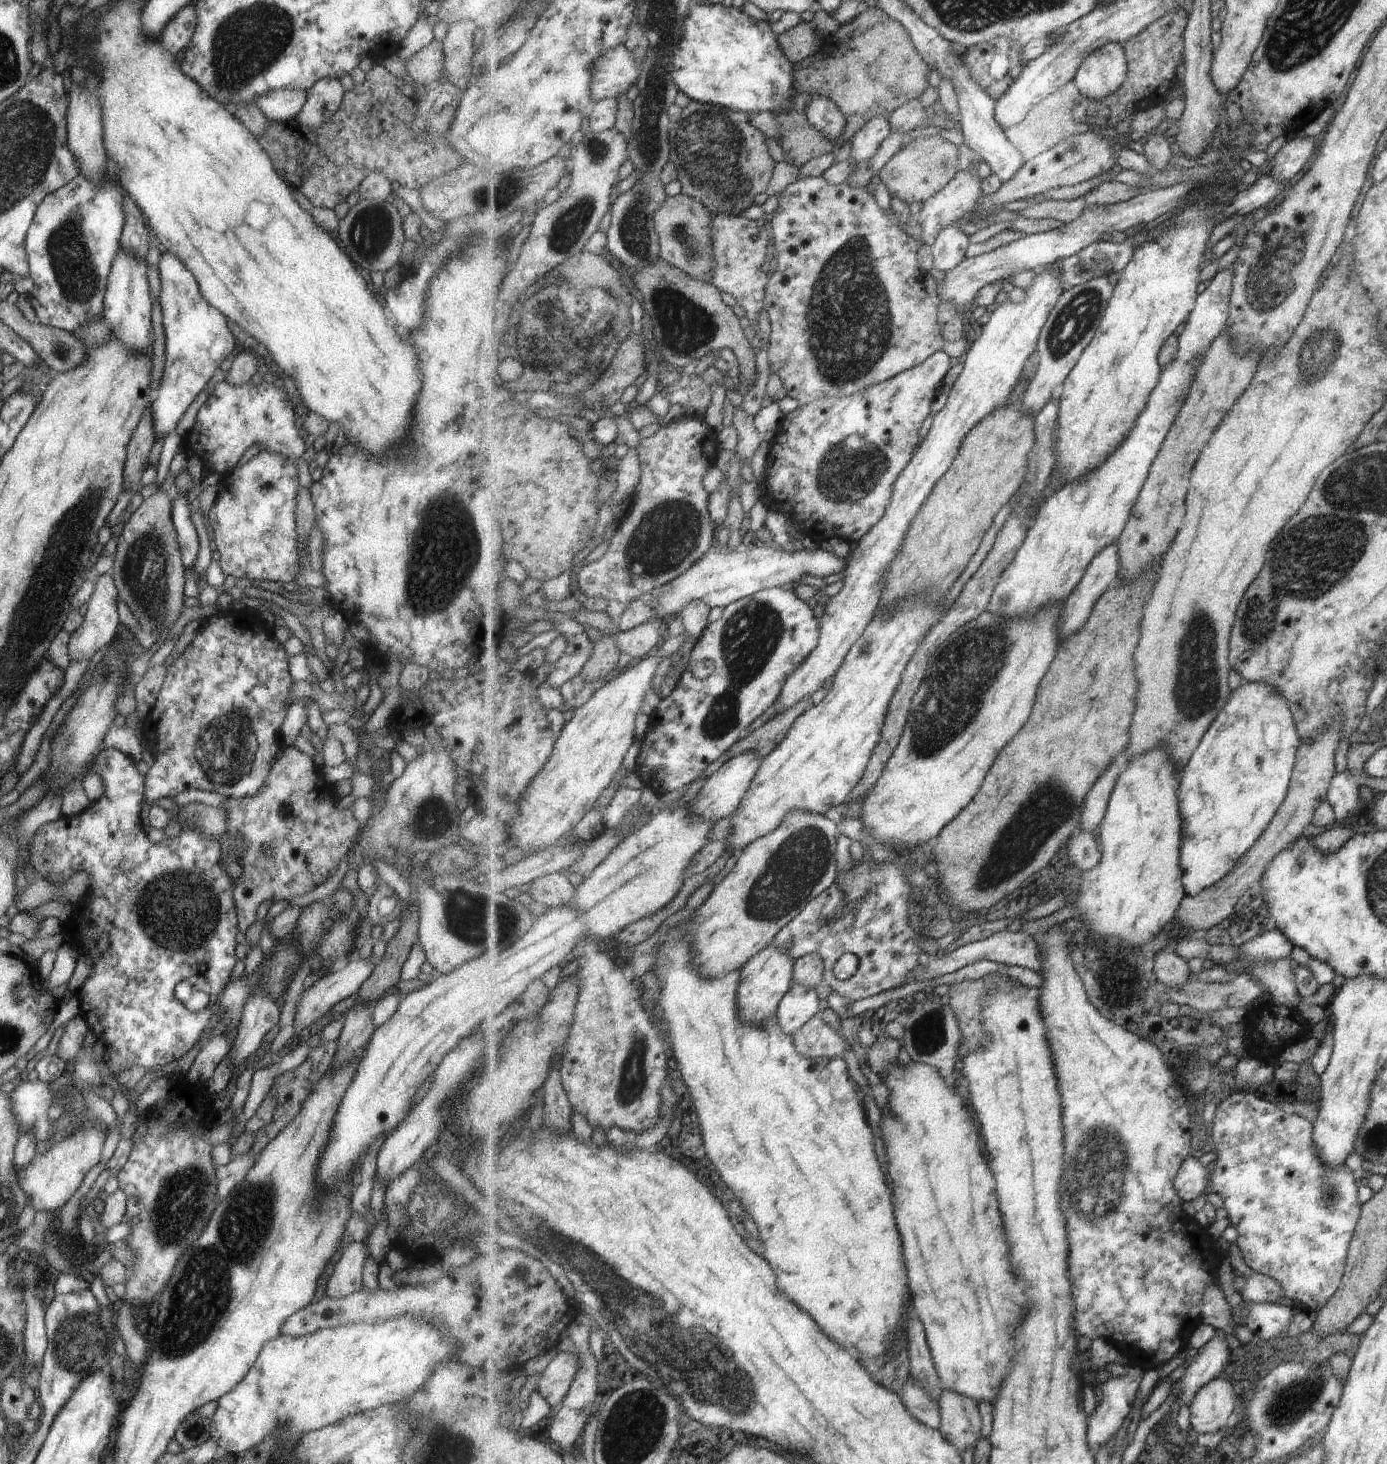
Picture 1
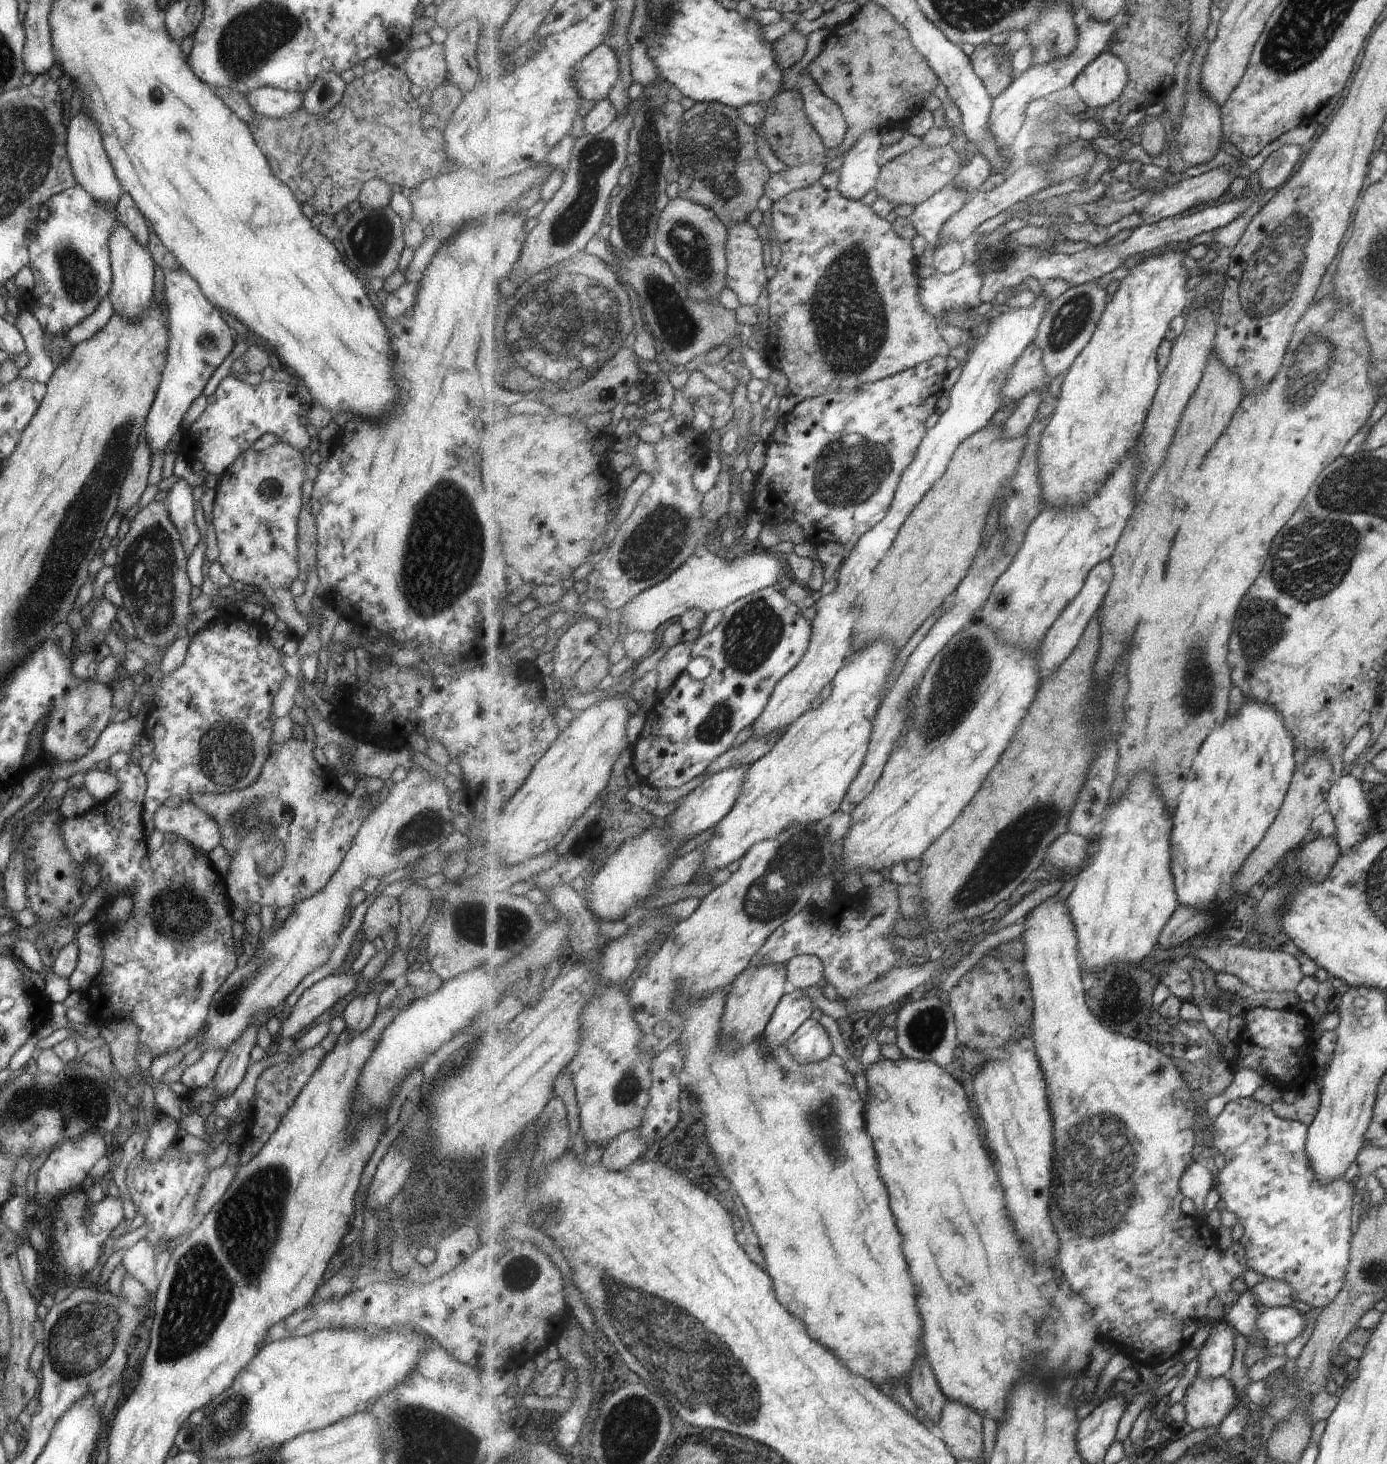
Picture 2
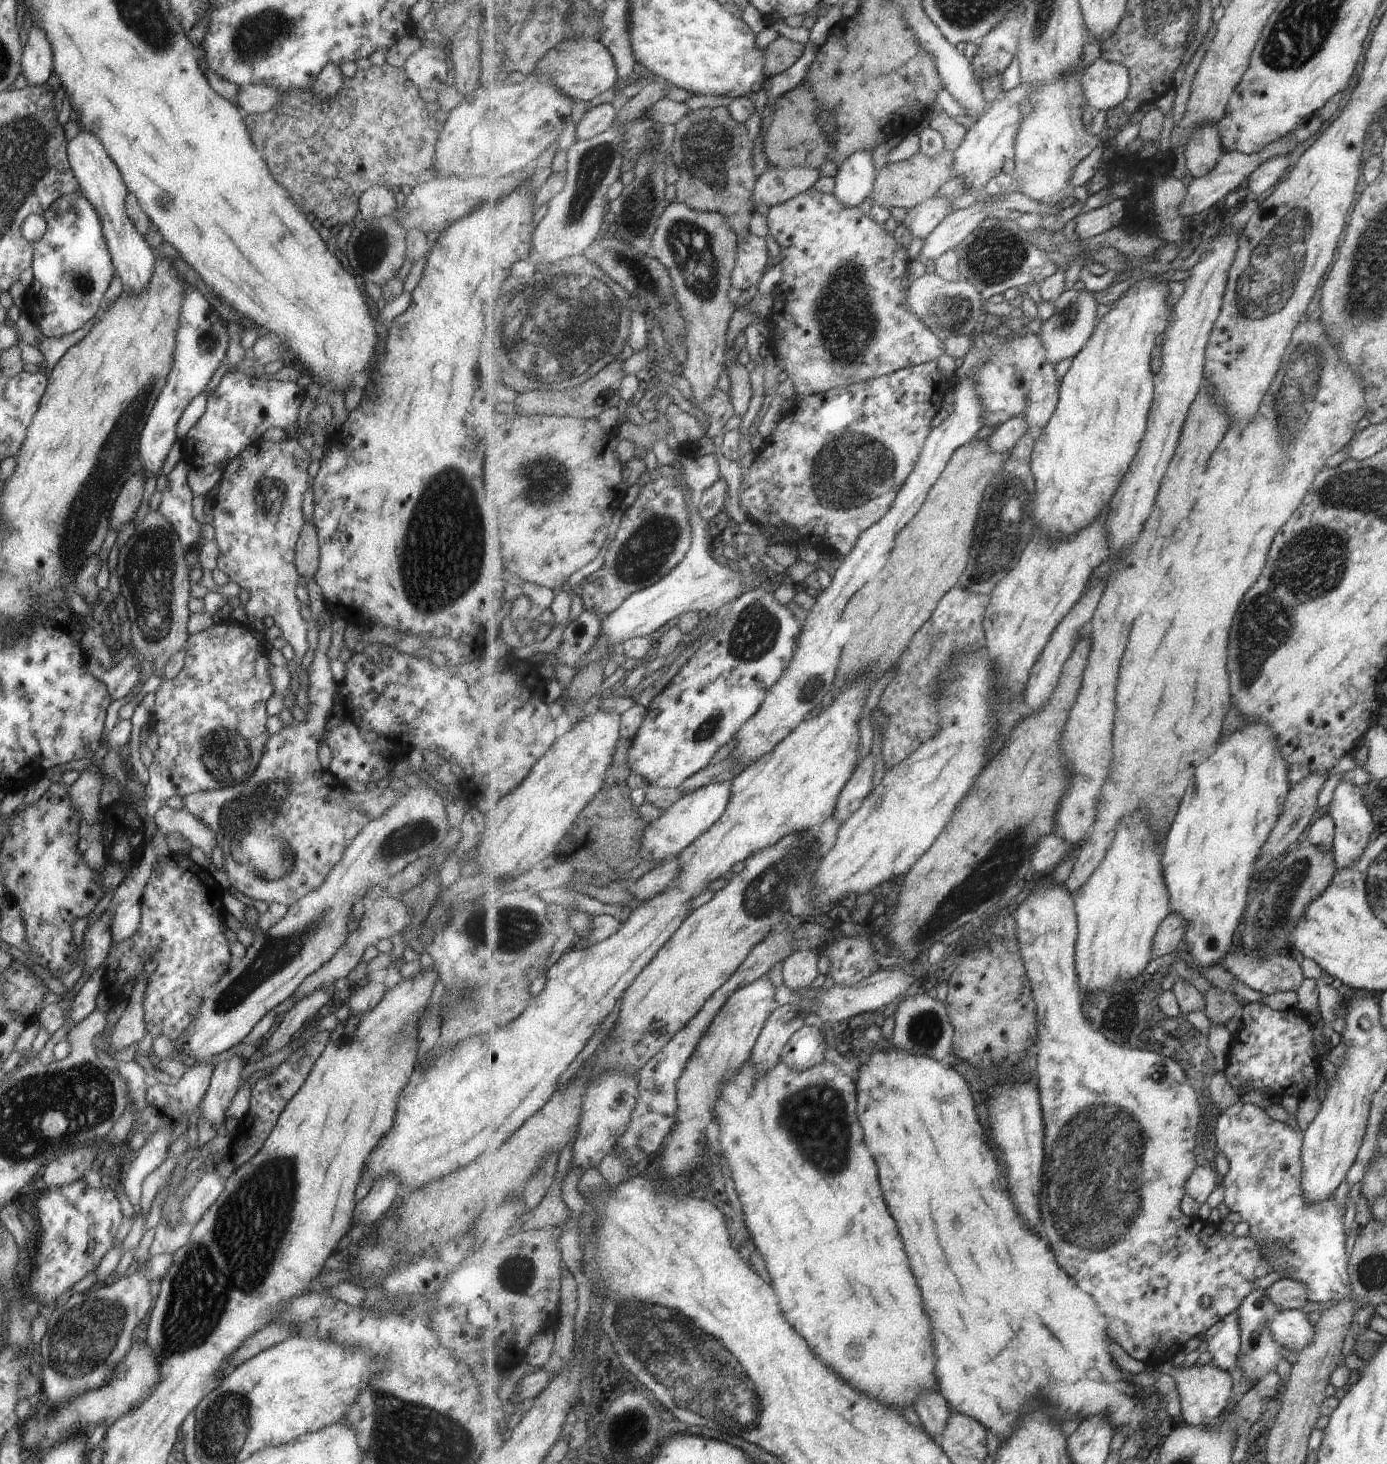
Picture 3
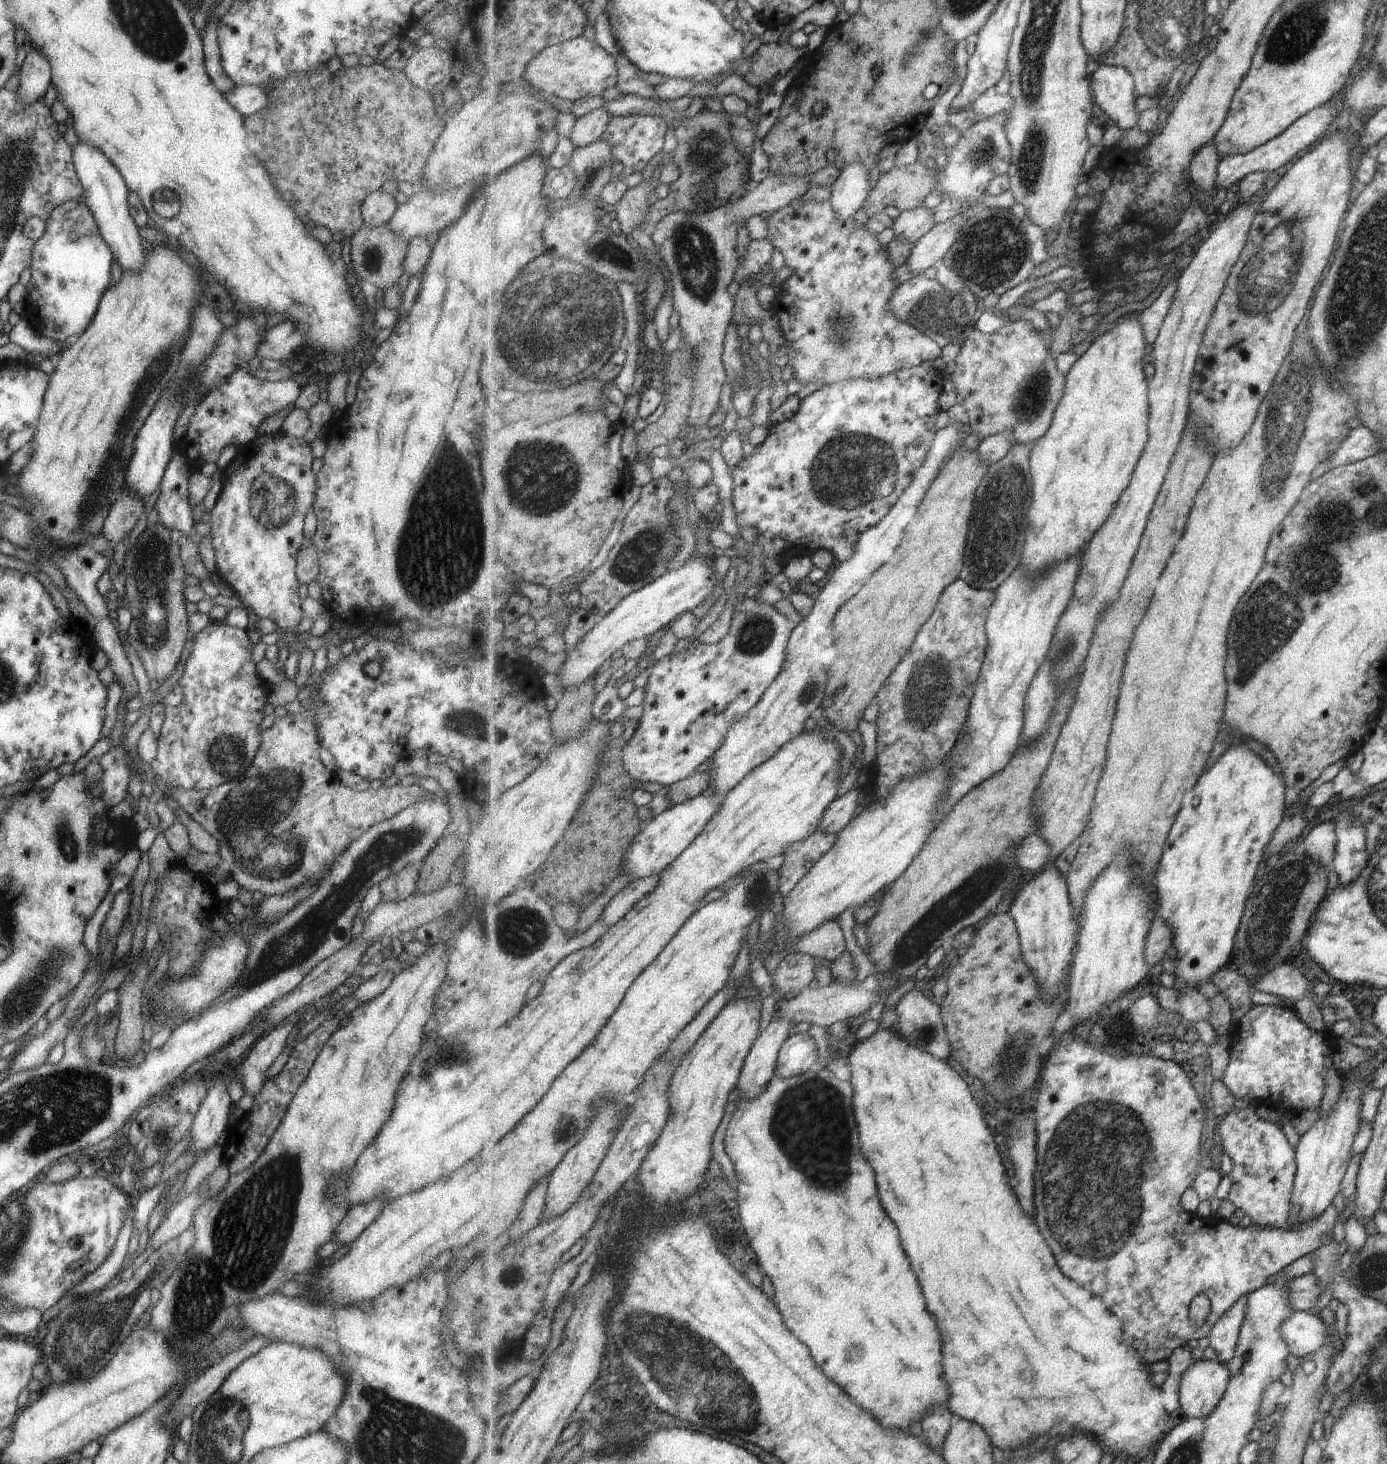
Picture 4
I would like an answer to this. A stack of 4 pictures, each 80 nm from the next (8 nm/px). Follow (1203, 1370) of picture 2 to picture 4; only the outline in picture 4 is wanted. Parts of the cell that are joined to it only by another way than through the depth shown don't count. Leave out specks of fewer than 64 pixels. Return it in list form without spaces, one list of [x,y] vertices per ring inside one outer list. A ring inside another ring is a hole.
[[[1243,1296],[1237,1304],[1233,1305],[1231,1310],[1220,1318],[1208,1336],[1210,1346],[1217,1352],[1219,1362],[1228,1366],[1231,1364],[1236,1353],[1236,1346],[1240,1341],[1240,1330],[1245,1322],[1248,1296]]]

